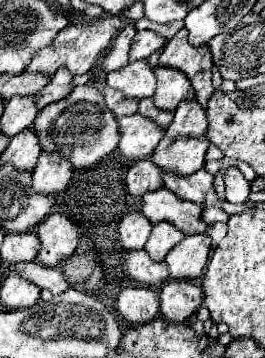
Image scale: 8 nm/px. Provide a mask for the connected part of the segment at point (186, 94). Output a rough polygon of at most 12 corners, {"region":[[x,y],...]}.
{"region":[[154,67],[158,109],[174,111],[194,99],[186,73]]}

